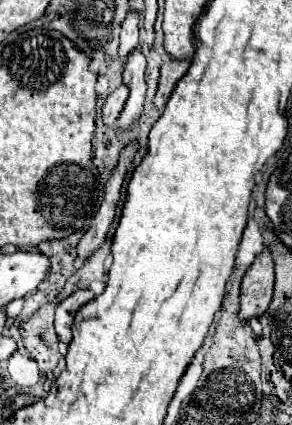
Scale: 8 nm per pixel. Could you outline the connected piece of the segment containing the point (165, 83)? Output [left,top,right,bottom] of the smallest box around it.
[154,59,190,111]

